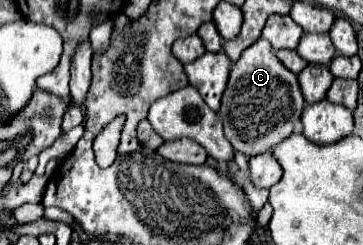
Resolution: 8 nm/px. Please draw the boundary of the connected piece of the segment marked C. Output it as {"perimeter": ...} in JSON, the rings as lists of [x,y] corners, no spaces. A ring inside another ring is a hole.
{"perimeter":[[[259,38],[235,64],[231,64],[219,116],[223,120],[225,138],[231,142],[231,146],[251,158],[271,152],[271,148],[283,142],[293,132],[295,122],[301,118],[303,106],[305,100],[301,96],[297,76],[277,60],[271,44]]]}

